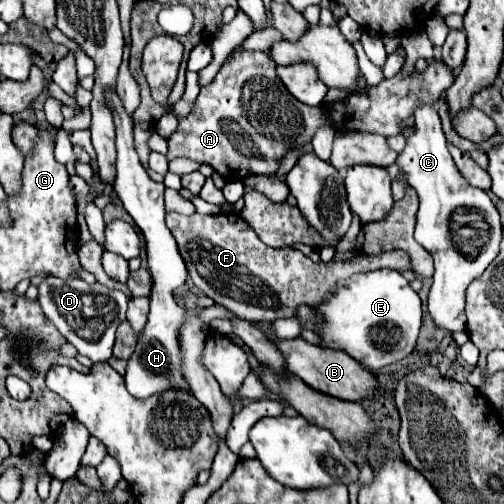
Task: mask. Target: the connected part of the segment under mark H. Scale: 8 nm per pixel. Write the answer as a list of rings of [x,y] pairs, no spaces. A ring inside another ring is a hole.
[[[108,92],[108,106],[114,112],[114,124],[116,124],[116,148],[118,148],[118,160],[116,160],[116,180],[114,180],[114,192],[124,204],[124,210],[132,216],[136,226],[140,228],[144,240],[146,240],[146,254],[148,254],[148,272],[152,278],[152,294],[150,294],[150,316],[148,324],[142,332],[142,338],[136,344],[134,354],[128,360],[126,366],[126,388],[136,398],[148,398],[152,394],[160,394],[168,388],[180,388],[188,390],[188,384],[184,384],[184,378],[180,378],[180,350],[178,350],[178,328],[184,322],[184,310],[176,304],[174,294],[176,288],[180,288],[186,278],[186,266],[178,252],[178,244],[170,230],[164,224],[164,184],[154,182],[144,166],[138,160],[138,154],[132,144],[132,122],[128,114],[124,112],[124,106],[120,104],[120,98],[116,92]]]

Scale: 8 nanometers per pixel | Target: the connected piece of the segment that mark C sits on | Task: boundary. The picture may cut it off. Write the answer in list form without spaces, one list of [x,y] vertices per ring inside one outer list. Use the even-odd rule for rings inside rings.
[[[422,104],[414,110],[414,132],[406,138],[406,148],[398,154],[396,164],[406,174],[408,184],[418,192],[420,198],[420,210],[418,210],[418,222],[414,238],[434,256],[434,282],[428,296],[428,312],[432,322],[438,328],[444,328],[448,332],[458,332],[466,328],[466,316],[464,316],[464,298],[468,284],[478,278],[490,262],[498,256],[498,244],[500,244],[500,214],[486,192],[472,188],[456,170],[454,160],[448,152],[448,142],[442,132],[440,116],[434,108],[434,104]],[[456,208],[468,208],[468,210],[480,210],[484,214],[486,224],[490,226],[490,238],[486,244],[478,244],[470,254],[464,254],[460,246],[456,244],[452,232],[450,232],[450,218],[456,212]]]

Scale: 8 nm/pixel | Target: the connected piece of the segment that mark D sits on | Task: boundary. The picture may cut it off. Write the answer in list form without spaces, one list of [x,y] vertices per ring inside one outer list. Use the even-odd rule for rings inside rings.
[[[48,276],[38,286],[38,302],[48,322],[52,322],[56,330],[76,346],[80,354],[88,356],[94,364],[110,360],[114,346],[114,332],[118,324],[126,320],[128,296],[124,292],[110,290],[108,286],[98,282],[86,284],[80,278],[64,280],[58,276]],[[90,296],[94,298],[94,302],[90,300]]]

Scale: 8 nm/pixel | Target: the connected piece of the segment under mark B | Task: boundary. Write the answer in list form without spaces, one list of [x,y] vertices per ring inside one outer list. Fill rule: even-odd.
[[[258,322],[258,328],[268,336],[270,342],[276,344],[276,348],[282,352],[288,370],[302,378],[308,386],[312,386],[314,390],[320,390],[328,396],[340,398],[340,400],[362,400],[362,398],[370,398],[372,392],[376,392],[378,384],[376,378],[372,374],[368,374],[356,360],[352,360],[346,352],[338,352],[332,348],[320,348],[320,346],[312,346],[308,344],[304,338],[292,338],[292,340],[282,340],[278,336],[274,336],[274,330],[270,328],[268,322]]]

